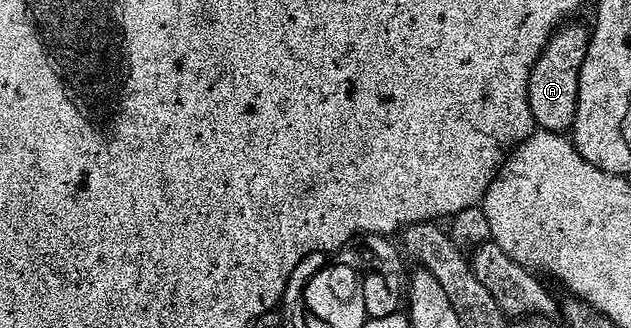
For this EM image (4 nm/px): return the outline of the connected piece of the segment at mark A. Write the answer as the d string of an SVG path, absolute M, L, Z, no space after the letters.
M571 23L559 26L550 35L548 44L541 50L528 74L528 106L534 125L553 133L564 133L573 125L578 102L579 72L589 46L590 29Z

